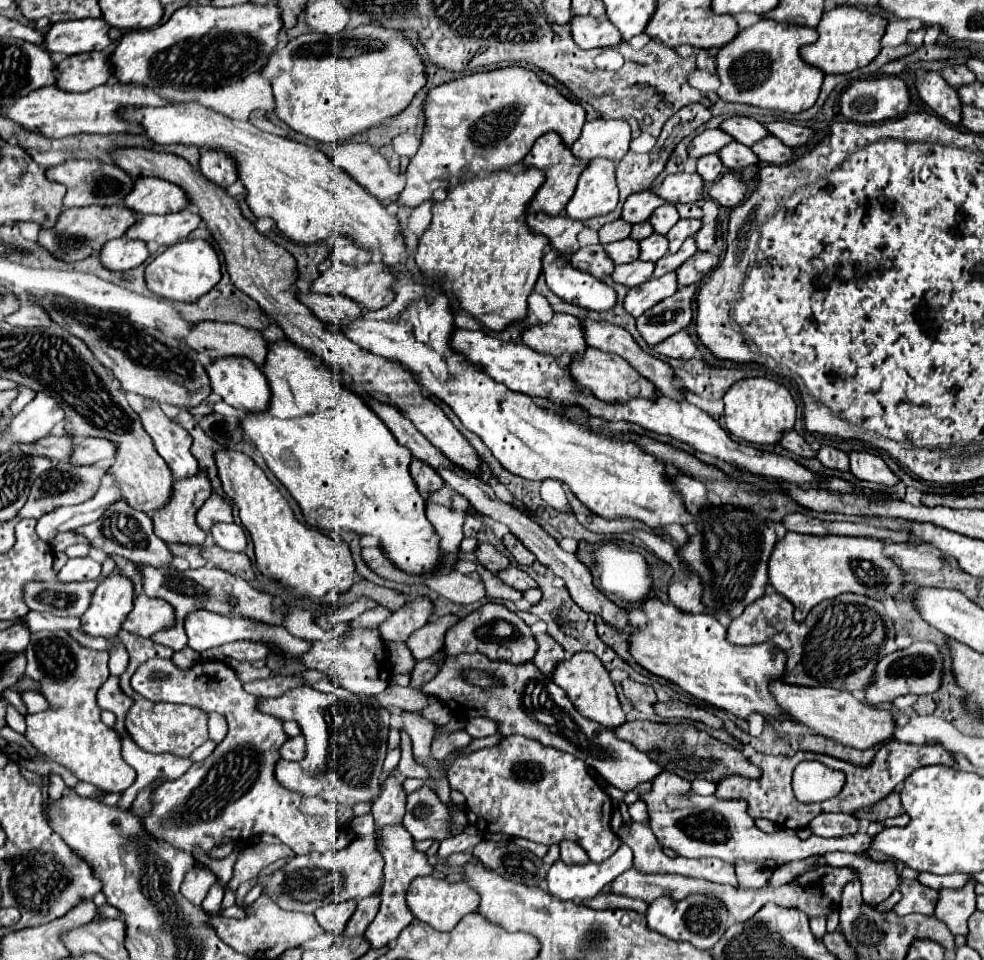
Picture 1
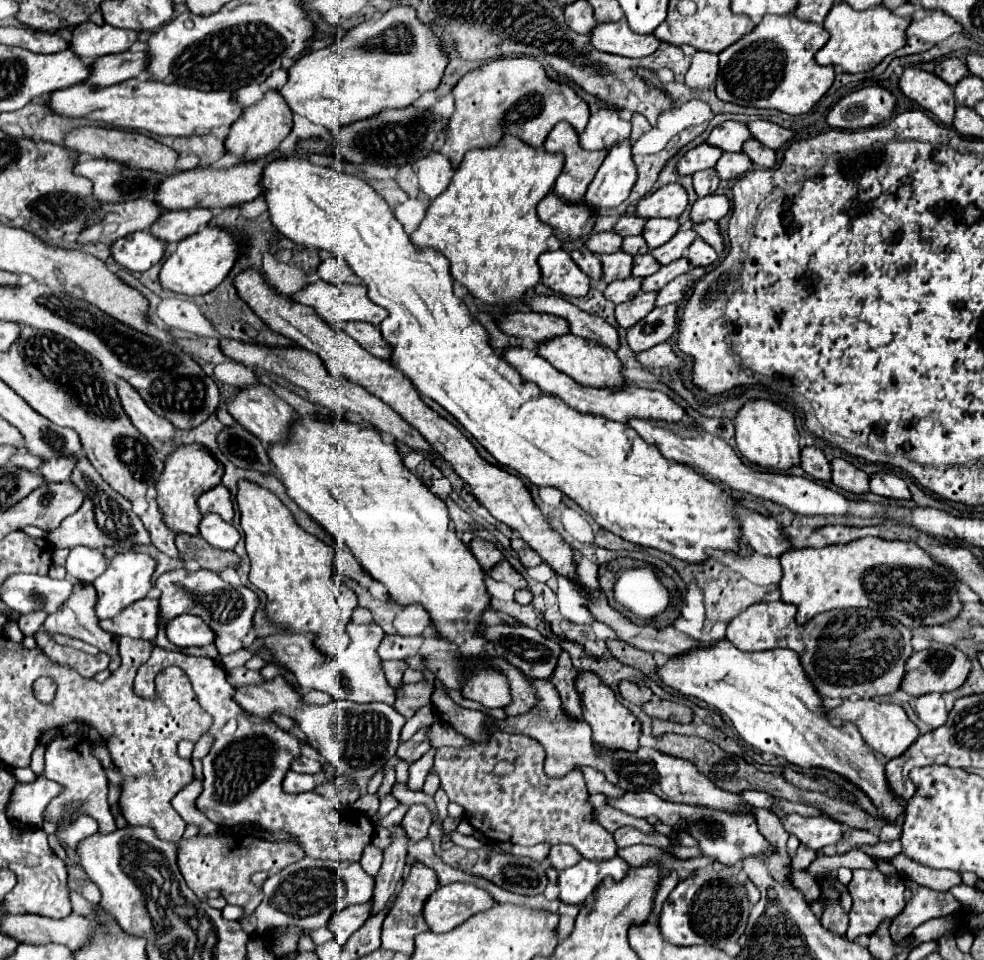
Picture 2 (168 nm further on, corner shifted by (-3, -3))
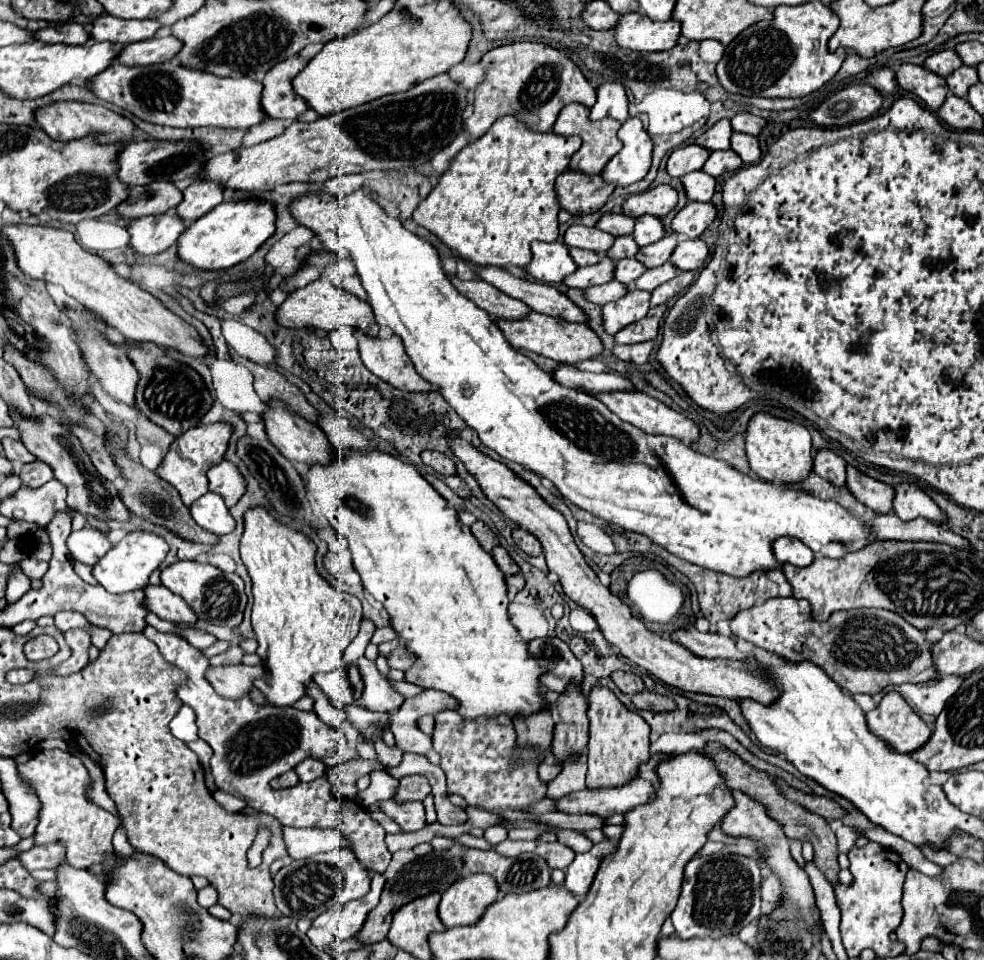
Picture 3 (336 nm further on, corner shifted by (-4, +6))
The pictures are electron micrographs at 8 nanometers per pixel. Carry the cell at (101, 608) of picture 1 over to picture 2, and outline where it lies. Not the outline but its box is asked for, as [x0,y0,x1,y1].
[92,550,158,618]

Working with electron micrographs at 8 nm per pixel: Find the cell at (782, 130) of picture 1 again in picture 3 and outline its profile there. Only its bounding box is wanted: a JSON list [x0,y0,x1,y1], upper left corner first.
[731,113,767,135]

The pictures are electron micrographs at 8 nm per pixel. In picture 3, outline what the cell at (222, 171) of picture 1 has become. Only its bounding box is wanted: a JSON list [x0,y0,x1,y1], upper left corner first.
[261,57,307,119]

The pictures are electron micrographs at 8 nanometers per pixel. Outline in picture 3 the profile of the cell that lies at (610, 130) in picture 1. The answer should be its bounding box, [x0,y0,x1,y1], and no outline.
[589,81,629,123]

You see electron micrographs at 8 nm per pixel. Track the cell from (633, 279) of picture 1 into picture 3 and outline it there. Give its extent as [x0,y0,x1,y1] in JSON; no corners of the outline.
[587,279,627,305]

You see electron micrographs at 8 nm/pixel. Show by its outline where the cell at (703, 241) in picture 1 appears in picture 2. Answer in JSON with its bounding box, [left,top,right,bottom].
[686,240,718,266]

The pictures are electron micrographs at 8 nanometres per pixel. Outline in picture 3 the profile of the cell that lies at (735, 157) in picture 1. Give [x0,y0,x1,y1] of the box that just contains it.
[703,149,743,177]

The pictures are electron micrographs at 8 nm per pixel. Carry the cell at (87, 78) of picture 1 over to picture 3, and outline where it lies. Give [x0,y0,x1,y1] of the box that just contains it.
[117,37,181,67]

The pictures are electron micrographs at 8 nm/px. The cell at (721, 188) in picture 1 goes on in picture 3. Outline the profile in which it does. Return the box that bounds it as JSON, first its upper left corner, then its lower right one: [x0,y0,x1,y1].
[671,201,717,239]

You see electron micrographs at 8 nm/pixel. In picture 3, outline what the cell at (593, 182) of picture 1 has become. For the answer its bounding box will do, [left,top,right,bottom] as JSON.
[601,117,653,187]

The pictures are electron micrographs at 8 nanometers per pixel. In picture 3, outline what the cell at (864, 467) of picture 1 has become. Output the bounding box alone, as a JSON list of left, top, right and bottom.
[893,483,943,523]

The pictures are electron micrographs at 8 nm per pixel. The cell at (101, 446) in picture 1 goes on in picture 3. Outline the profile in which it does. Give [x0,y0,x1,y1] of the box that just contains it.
[19,459,53,487]

